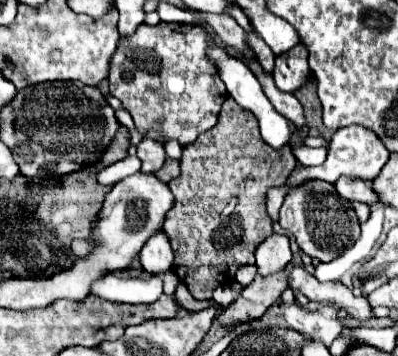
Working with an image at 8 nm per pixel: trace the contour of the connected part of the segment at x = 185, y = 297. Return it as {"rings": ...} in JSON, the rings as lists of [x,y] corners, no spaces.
{"rings":[[[179,281],[179,284],[175,290],[175,296],[177,297],[177,301],[179,301],[181,307],[187,311],[197,312],[207,307],[215,307],[218,310],[221,308],[221,306],[213,299],[198,301],[193,298],[182,281]]]}

